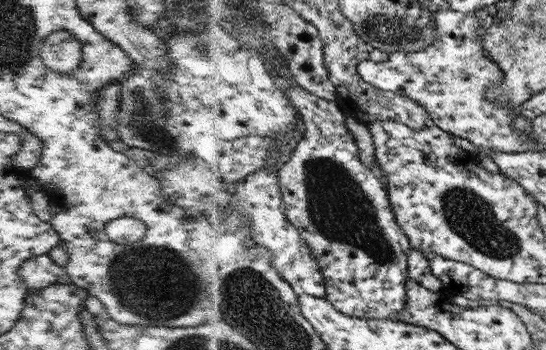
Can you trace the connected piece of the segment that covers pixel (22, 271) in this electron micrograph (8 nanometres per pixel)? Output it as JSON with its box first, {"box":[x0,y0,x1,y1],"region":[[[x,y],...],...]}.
{"box":[18,253,72,292],"region":[[[49,253],[26,259],[19,267],[18,276],[27,291],[38,292],[56,283],[72,283],[66,269],[56,264]]]}

